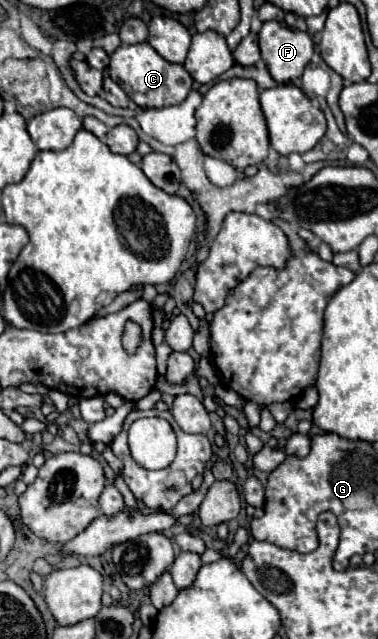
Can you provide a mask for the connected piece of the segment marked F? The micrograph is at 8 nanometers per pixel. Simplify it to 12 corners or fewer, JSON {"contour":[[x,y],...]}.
{"contour":[[276,20],[258,46],[278,84],[300,78],[314,54],[308,32]]}

